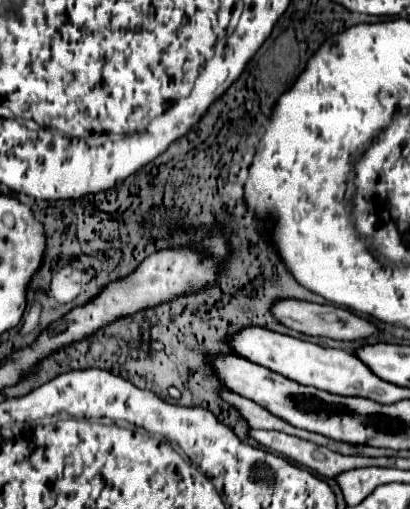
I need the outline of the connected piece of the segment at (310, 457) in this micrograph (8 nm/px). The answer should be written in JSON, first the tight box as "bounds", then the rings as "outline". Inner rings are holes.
{"bounds":[251,430,369,478],"outline":[[[251,430],[251,438],[255,438],[265,450],[281,454],[325,478],[333,478],[345,470],[369,466],[367,456],[343,456],[325,446],[269,430]]]}

